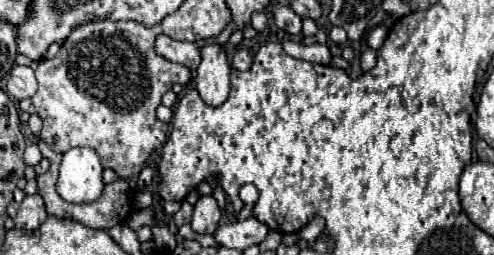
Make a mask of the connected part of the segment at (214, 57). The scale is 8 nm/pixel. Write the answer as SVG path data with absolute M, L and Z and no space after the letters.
M207 44L201 50L201 64L197 66L195 86L203 102L209 106L221 106L229 96L229 72L227 54L219 44Z

